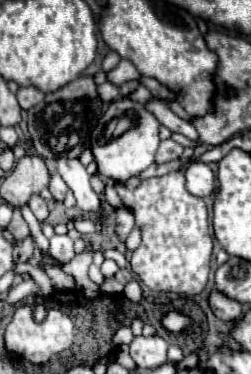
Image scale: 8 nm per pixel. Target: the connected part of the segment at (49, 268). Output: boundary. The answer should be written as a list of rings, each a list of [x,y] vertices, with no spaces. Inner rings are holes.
[[[43,264],[43,270],[47,272],[47,276],[51,278],[51,282],[57,286],[57,288],[75,288],[75,280],[69,276],[69,274],[65,274],[65,272],[61,272],[55,264]]]

